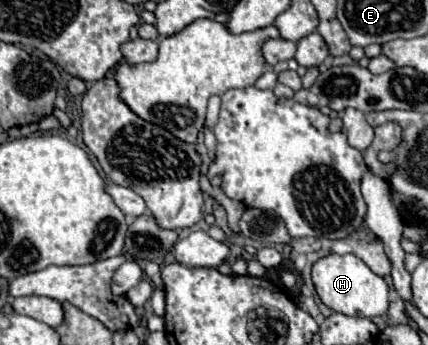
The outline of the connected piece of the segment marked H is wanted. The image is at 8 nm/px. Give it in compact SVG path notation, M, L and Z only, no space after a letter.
M327 255L313 265L313 283L321 301L343 315L359 317L379 317L389 309L389 287L383 277L373 273L357 255Z

